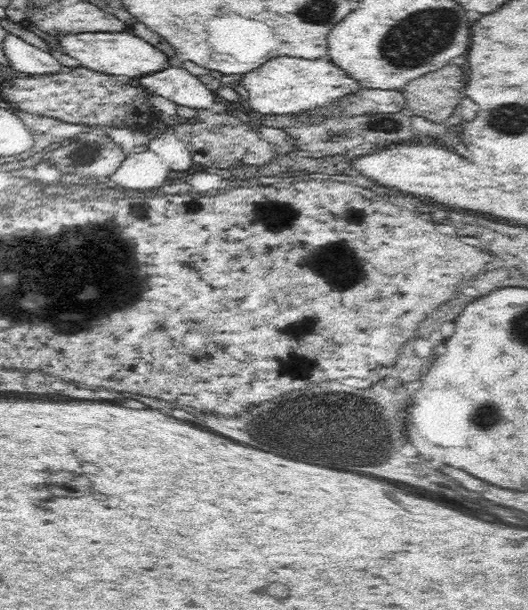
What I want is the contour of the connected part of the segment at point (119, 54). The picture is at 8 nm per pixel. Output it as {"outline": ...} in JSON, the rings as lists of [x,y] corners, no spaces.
{"outline":[[[130,30],[59,34],[56,38],[62,52],[77,59],[81,66],[101,73],[108,73],[108,75],[127,76],[136,81],[145,75],[169,67],[169,57],[165,57],[164,53],[155,49],[153,44],[133,35]]]}

